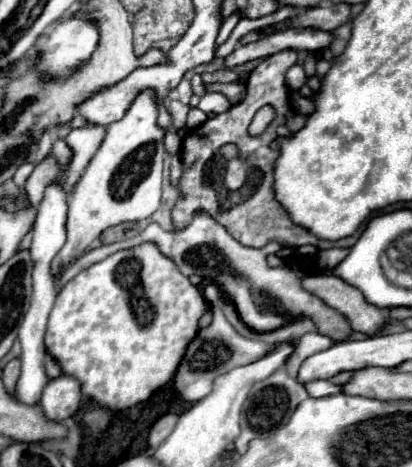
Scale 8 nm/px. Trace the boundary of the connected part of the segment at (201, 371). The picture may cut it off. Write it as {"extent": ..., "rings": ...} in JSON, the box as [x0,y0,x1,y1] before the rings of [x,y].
{"extent":[176,284,274,402],"rings":[[[208,284],[202,294],[210,306],[212,322],[198,330],[194,340],[188,344],[186,354],[182,358],[182,364],[178,366],[178,372],[176,372],[176,390],[182,396],[182,400],[186,400],[186,402],[198,402],[200,398],[208,396],[212,392],[214,380],[220,374],[226,374],[228,370],[234,370],[238,366],[252,364],[252,362],[268,356],[270,350],[274,348],[274,344],[244,338],[232,328],[232,324],[226,320],[222,308],[220,308],[220,290],[214,284]]]}

